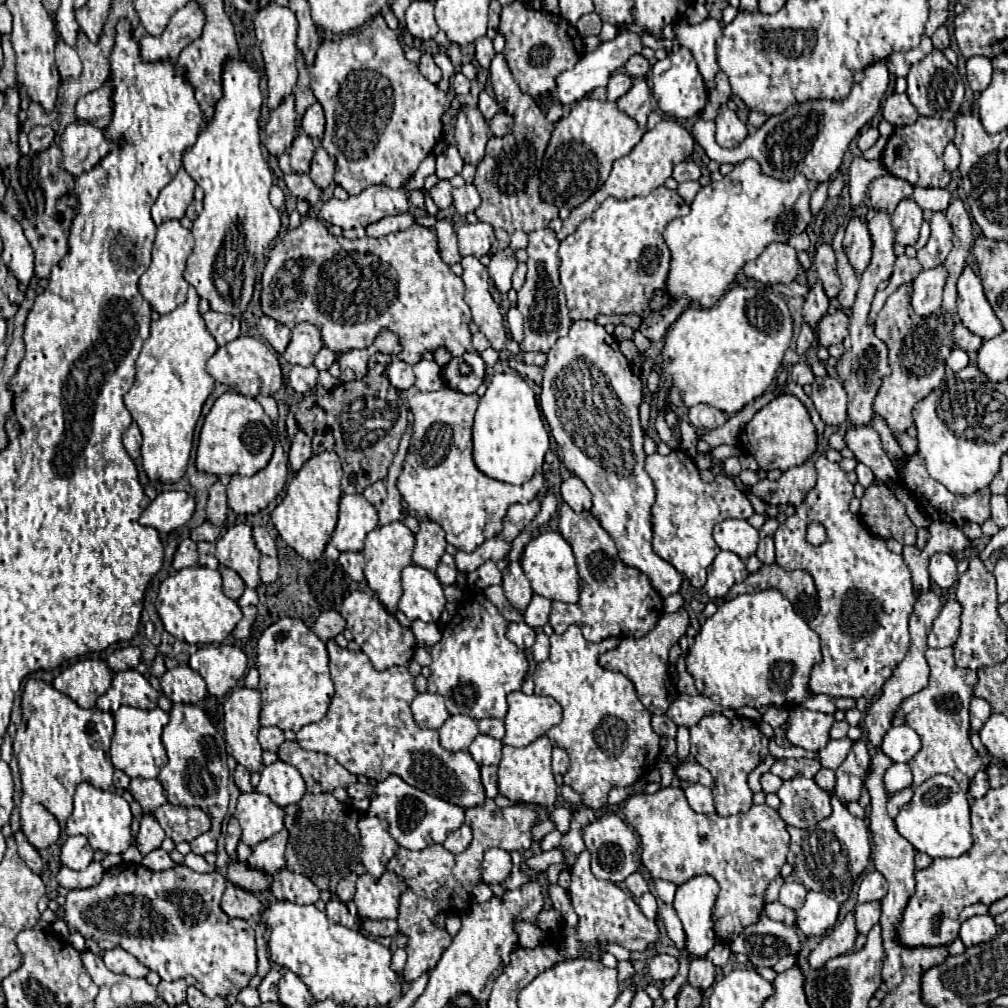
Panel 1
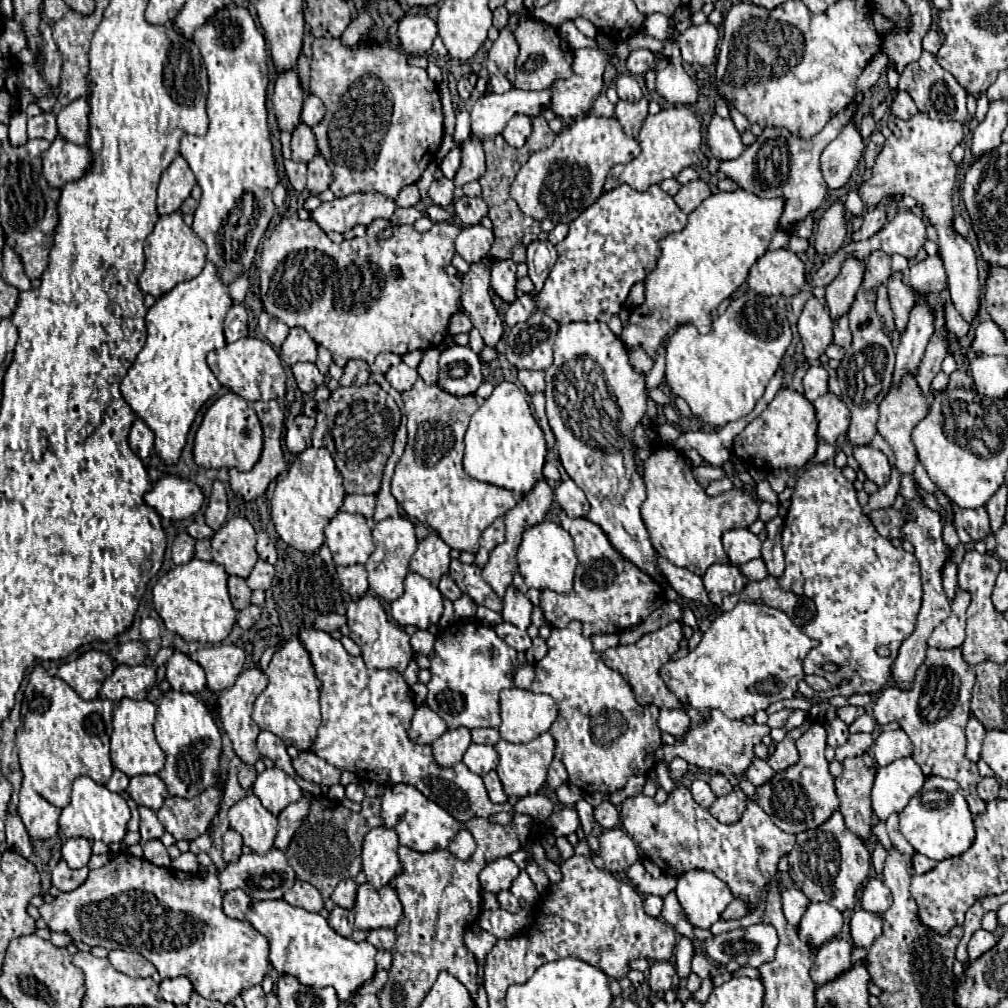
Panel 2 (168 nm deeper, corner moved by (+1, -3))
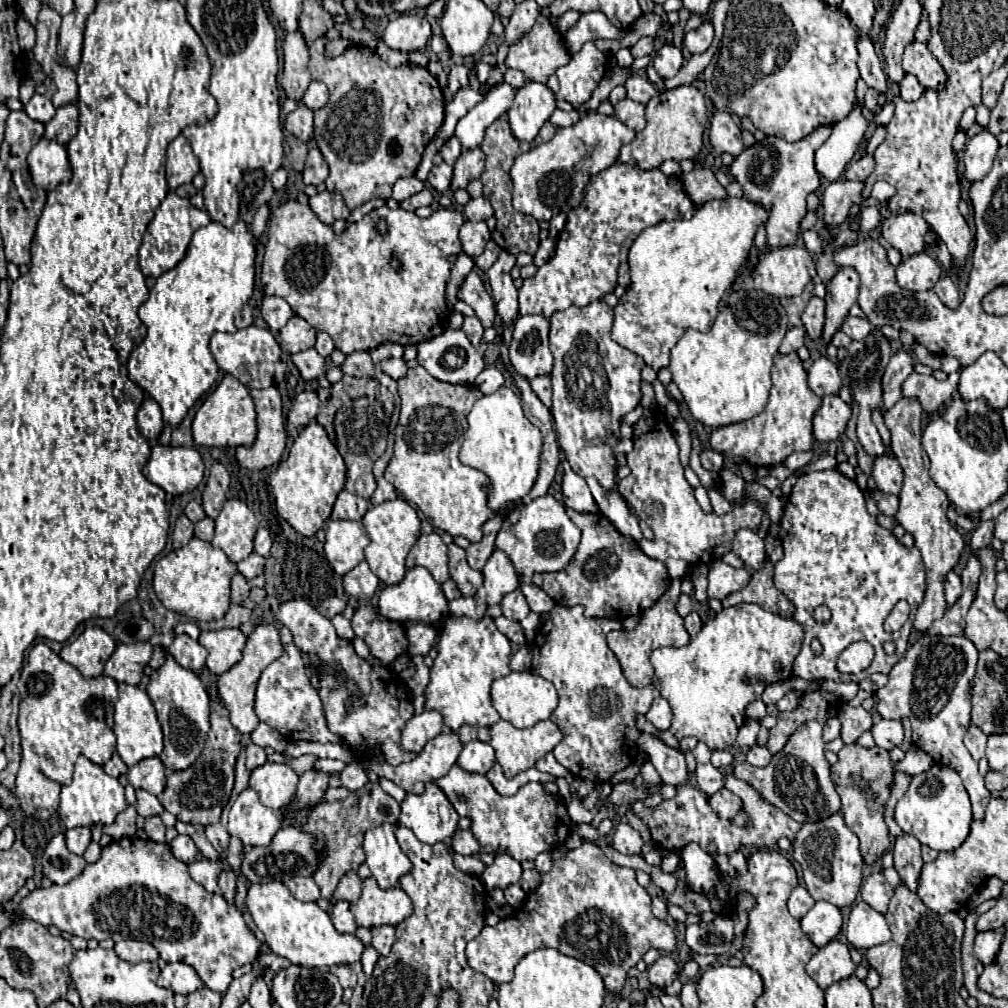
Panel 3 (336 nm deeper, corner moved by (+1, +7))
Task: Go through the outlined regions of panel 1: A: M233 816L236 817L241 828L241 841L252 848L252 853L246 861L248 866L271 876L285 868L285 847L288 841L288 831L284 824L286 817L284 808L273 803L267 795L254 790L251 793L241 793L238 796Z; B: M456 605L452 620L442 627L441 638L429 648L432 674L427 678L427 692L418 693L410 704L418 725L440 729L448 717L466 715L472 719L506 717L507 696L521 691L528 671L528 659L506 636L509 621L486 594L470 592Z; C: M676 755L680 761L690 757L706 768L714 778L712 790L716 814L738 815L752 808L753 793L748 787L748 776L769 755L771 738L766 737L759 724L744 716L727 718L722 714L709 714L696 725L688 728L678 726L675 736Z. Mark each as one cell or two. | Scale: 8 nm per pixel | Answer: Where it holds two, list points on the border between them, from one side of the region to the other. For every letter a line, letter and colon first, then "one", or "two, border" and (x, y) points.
A: two, border (284, 829), (257, 842), (251, 847)
B: two, border (427, 692), (437, 691), (443, 697), (445, 709), (450, 716)
C: two, border (689, 728), (688, 754), (690, 756)

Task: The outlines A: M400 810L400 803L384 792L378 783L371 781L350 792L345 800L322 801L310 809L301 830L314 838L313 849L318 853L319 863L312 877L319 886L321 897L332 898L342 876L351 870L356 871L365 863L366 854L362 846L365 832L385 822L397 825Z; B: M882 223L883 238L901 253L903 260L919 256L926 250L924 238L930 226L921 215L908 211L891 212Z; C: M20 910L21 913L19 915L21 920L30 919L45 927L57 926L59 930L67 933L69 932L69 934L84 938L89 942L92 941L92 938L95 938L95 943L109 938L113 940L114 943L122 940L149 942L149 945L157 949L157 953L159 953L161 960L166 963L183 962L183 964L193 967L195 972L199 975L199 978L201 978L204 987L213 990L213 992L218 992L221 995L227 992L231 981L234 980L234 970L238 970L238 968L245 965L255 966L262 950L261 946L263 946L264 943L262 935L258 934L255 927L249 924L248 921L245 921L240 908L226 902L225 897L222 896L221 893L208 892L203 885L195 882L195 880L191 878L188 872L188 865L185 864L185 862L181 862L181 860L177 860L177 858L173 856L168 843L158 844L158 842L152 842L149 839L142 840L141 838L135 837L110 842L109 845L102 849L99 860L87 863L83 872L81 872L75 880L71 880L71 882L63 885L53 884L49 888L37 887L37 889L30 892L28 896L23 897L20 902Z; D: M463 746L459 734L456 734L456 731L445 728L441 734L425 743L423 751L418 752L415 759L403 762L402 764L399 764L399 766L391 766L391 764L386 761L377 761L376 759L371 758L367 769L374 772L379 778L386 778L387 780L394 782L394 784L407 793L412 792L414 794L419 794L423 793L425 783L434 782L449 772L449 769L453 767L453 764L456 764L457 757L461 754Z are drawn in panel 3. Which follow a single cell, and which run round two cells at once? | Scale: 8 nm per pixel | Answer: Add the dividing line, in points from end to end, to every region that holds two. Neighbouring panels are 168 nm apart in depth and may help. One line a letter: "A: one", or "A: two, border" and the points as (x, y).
A: one
B: one
C: one
D: one

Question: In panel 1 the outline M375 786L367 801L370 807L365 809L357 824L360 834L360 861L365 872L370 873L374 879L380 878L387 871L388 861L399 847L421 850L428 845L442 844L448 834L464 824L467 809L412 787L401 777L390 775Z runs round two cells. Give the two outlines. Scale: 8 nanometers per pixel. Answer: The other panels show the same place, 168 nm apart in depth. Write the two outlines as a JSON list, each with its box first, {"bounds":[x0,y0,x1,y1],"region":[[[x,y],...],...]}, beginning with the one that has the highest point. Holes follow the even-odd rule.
[{"bounds":[365,775,467,850],"region":[[[390,775],[384,781],[377,782],[375,786],[367,801],[370,807],[365,809],[365,813],[385,822],[389,835],[395,839],[399,847],[421,850],[428,845],[442,844],[448,834],[464,824],[467,809],[412,787],[401,777]]]},{"bounds":[357,812,399,879],"region":[[[365,812],[360,816],[357,828],[360,834],[361,864],[365,872],[378,879],[387,871],[388,861],[399,849],[398,843],[389,835],[385,822]]]}]

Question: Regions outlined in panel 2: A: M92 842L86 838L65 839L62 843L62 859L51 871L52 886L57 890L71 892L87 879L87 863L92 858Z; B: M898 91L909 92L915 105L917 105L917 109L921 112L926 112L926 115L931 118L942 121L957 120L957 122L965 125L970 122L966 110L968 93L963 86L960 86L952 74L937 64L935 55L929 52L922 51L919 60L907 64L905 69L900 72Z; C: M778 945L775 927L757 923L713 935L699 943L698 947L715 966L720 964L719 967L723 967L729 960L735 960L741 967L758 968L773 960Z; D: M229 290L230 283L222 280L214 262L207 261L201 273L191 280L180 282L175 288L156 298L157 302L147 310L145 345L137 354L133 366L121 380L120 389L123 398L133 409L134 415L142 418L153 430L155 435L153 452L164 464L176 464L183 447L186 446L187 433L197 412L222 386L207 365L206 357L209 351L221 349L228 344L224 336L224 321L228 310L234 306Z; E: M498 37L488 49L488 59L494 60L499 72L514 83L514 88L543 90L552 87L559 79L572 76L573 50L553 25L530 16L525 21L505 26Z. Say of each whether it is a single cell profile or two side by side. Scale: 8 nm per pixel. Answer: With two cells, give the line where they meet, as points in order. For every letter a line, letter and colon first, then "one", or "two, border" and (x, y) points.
A: two, border (62, 858), (70, 867), (86, 866)
B: one
C: one
D: one
E: two, border (518, 23), (513, 32), (518, 45), (518, 52), (515, 58), (514, 82)

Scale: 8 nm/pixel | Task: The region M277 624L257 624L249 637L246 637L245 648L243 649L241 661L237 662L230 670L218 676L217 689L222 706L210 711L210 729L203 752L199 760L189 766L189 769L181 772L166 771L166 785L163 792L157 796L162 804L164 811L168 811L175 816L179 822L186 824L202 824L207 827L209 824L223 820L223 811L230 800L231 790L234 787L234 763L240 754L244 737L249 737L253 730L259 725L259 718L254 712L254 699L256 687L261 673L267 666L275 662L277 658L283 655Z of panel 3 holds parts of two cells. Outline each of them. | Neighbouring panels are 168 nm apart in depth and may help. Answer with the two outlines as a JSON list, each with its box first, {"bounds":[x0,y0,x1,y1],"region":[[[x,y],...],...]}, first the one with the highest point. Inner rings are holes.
[{"bounds":[217,624,283,737],"region":[[[257,624],[249,637],[246,637],[241,661],[230,670],[218,676],[217,689],[222,706],[229,712],[230,722],[244,737],[249,737],[259,725],[259,718],[254,712],[256,687],[261,673],[267,666],[283,655],[277,624]]]},{"bounds":[157,706,244,824],"region":[[[221,706],[210,711],[210,729],[199,760],[181,772],[166,771],[166,785],[157,796],[164,811],[186,824],[209,824],[223,820],[223,811],[234,787],[234,763],[240,754],[244,736],[233,726],[230,714]]]}]

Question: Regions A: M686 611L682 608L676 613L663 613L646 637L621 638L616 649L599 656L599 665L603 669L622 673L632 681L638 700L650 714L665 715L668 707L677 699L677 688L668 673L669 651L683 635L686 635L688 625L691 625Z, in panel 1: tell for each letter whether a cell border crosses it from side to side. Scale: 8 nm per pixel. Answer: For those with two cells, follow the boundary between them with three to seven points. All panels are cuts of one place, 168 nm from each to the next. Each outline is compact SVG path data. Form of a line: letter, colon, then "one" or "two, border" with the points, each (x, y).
A: one

